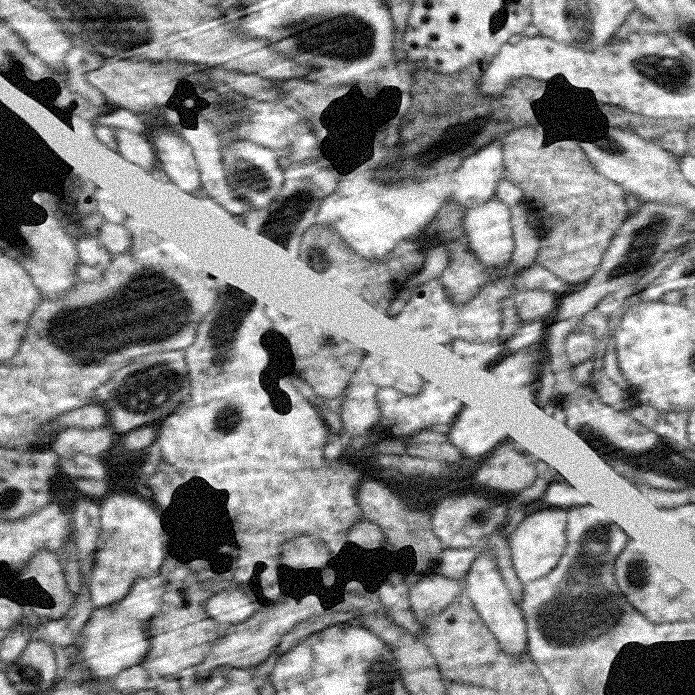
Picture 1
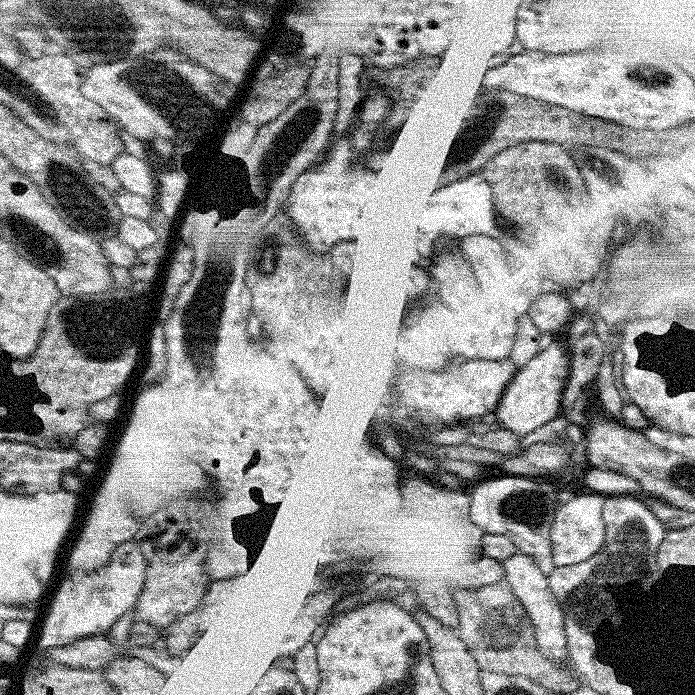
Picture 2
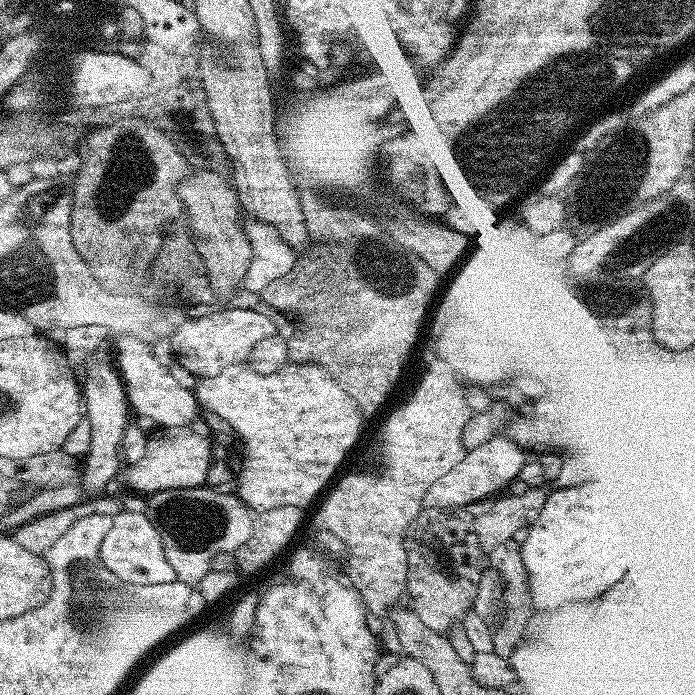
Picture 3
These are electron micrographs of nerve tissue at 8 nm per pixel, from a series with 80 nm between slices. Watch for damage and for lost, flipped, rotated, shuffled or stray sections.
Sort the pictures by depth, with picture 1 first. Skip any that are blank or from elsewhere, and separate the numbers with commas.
1, 2, 3

